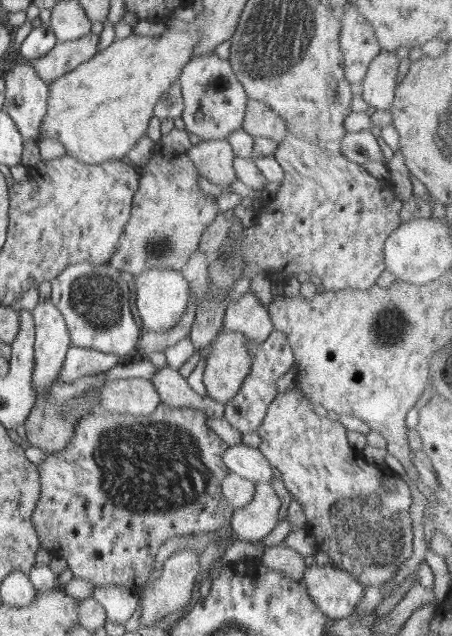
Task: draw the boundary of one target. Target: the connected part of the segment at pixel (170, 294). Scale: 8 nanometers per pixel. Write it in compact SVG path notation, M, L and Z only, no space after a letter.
M152 267L135 276L135 282L136 306L144 329L164 333L164 330L176 327L190 299L190 286L181 271Z

